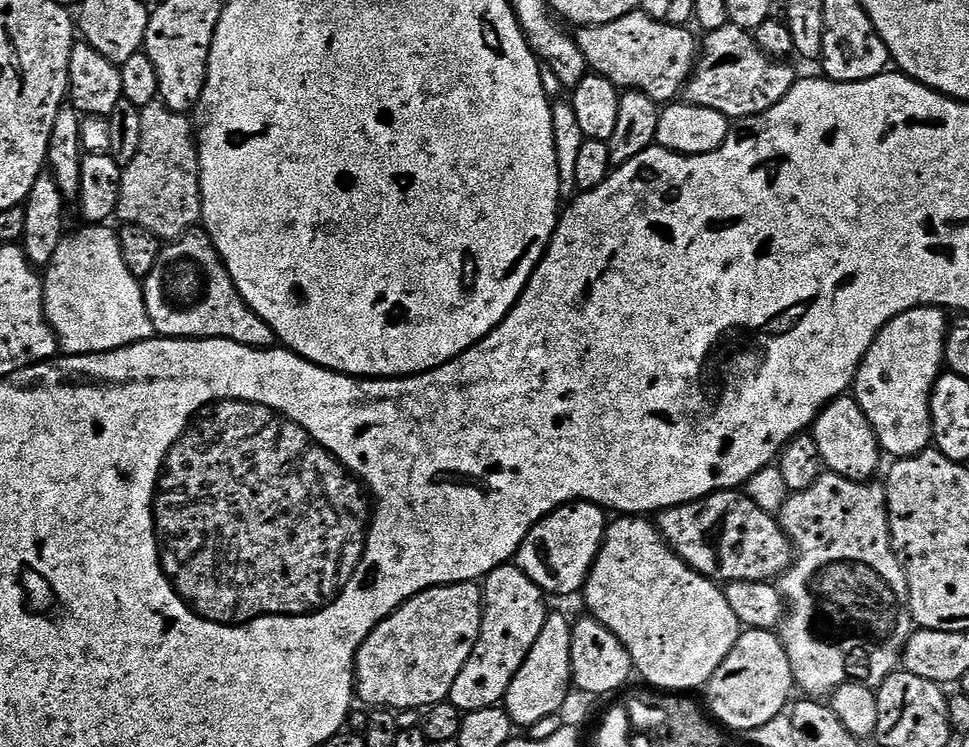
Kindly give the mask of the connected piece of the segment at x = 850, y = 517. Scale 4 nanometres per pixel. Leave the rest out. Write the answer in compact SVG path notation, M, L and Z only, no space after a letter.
M825 471L819 478L814 481L809 488L802 490L801 492L793 492L789 495L788 499L785 500L784 505L780 508L778 513L778 519L780 521L781 528L784 529L784 532L787 534L788 539L791 540L792 546L795 552L794 559L791 564L788 566L787 572L783 576L779 577L778 585L780 584L780 592L782 595L788 599L788 617L784 620L784 630L779 633L779 638L784 644L784 649L788 655L788 661L792 667L792 678L793 681L798 685L799 691L800 688L804 692L809 692L809 697L812 698L824 698L829 694L836 691L836 688L842 684L847 684L849 682L863 682L869 686L878 686L883 682L883 680L889 676L890 673L897 671L902 664L902 653L904 650L904 644L908 641L908 637L912 635L914 631L914 621L912 619L912 614L908 610L908 583L906 582L906 574L904 573L904 566L900 563L900 559L896 557L896 551L892 548L892 535L888 533L888 497L886 495L886 488L883 483L880 484L870 484L874 482L865 482L863 479L852 479L848 476L840 475L833 471Z

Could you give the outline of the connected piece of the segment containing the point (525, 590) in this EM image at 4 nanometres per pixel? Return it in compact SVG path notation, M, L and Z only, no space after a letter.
M511 563L500 565L483 577L482 591L484 613L478 642L470 658L466 658L466 666L458 670L458 678L454 678L454 686L447 698L447 703L452 704L461 714L495 708L503 701L505 694L510 690L510 682L514 682L514 674L518 674L522 662L526 662L526 654L530 654L534 642L538 642L538 634L542 634L542 626L548 621L550 615L550 608L544 605L546 594L519 566L513 566Z

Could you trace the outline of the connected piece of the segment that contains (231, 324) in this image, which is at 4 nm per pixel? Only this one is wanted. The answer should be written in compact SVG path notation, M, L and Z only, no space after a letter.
M193 230L165 243L154 270L143 277L142 287L152 327L161 337L229 340L265 350L277 343L272 327L242 298L207 231Z

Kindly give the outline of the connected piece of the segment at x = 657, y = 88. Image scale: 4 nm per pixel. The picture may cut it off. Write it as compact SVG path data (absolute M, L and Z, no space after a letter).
M634 12L634 40L640 38L642 48L634 58L634 78L638 82L635 91L644 92L657 102L672 102L676 94L687 85L698 59L698 40L688 33L687 27L676 27L662 20L650 18L645 12Z

